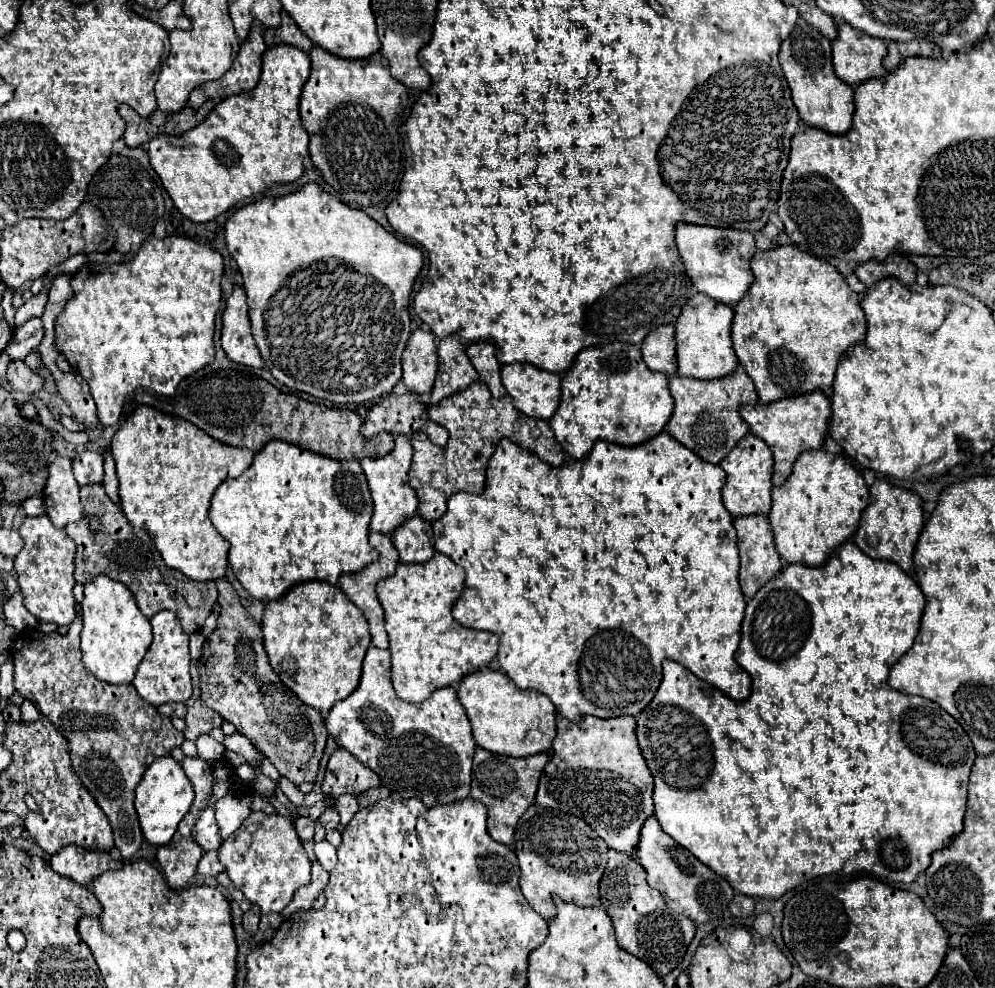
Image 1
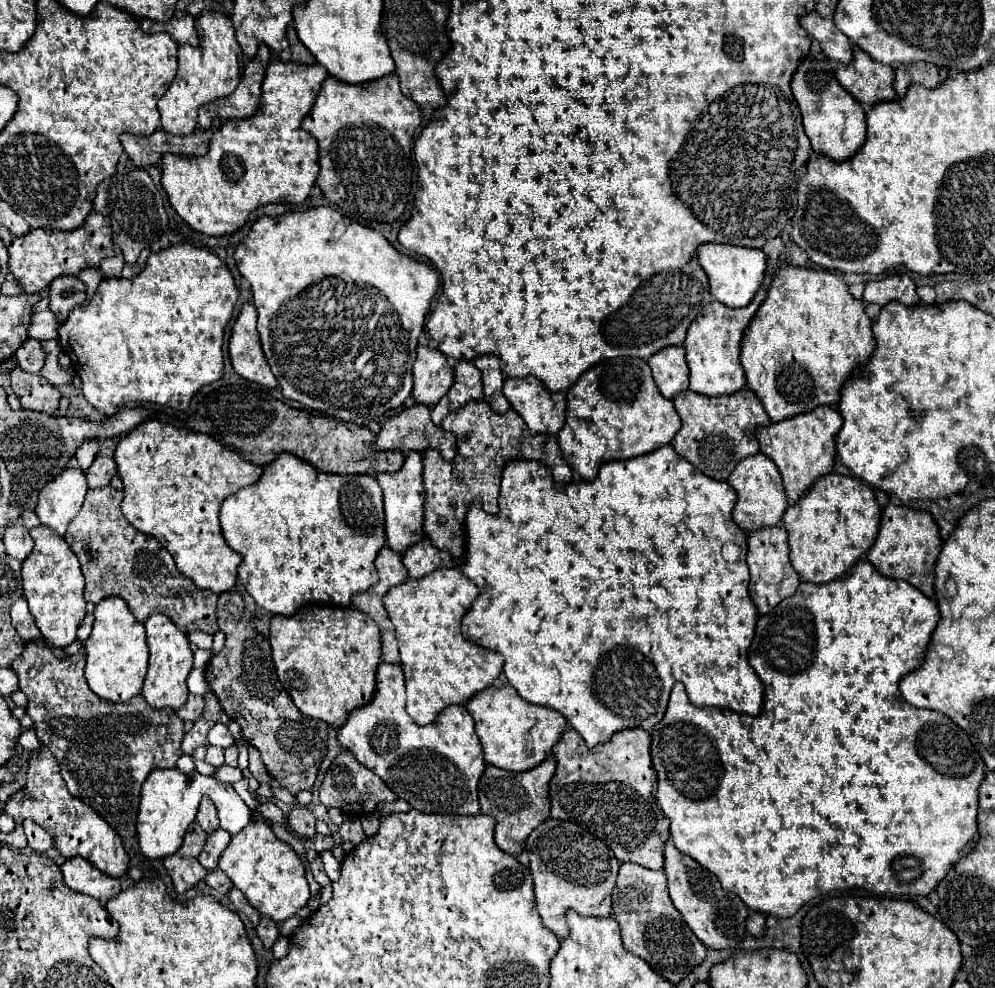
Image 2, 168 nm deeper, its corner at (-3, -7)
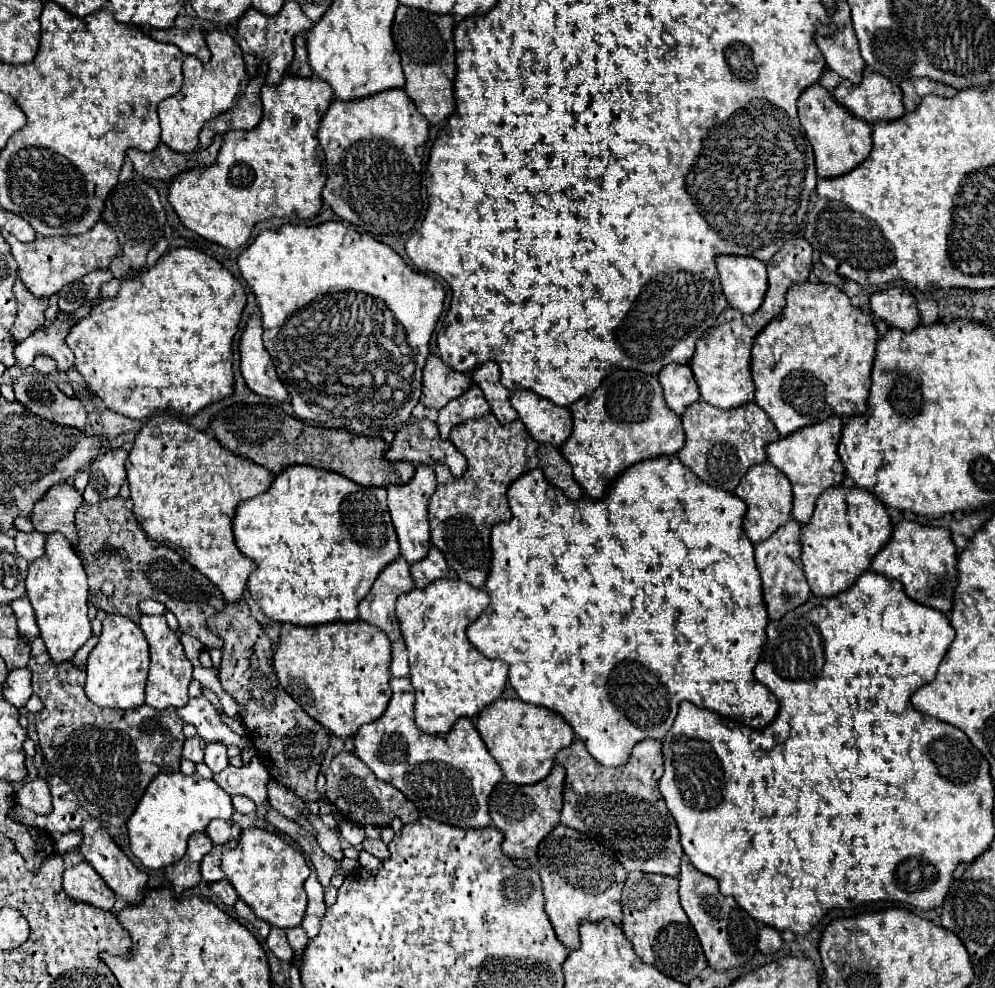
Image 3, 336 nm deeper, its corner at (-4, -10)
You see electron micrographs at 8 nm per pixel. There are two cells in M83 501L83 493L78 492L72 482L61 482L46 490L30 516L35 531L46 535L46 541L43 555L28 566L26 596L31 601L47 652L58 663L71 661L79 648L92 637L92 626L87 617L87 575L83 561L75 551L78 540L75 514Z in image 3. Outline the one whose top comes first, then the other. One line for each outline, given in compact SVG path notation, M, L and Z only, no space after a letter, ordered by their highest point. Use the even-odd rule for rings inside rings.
M61 482L46 490L33 508L30 520L35 531L43 535L59 532L71 545L76 545L78 536L75 529L75 514L84 501L72 482Z
M59 532L46 534L44 553L28 566L26 596L35 612L40 637L55 662L71 661L92 637L88 616L88 582L83 561L67 538Z

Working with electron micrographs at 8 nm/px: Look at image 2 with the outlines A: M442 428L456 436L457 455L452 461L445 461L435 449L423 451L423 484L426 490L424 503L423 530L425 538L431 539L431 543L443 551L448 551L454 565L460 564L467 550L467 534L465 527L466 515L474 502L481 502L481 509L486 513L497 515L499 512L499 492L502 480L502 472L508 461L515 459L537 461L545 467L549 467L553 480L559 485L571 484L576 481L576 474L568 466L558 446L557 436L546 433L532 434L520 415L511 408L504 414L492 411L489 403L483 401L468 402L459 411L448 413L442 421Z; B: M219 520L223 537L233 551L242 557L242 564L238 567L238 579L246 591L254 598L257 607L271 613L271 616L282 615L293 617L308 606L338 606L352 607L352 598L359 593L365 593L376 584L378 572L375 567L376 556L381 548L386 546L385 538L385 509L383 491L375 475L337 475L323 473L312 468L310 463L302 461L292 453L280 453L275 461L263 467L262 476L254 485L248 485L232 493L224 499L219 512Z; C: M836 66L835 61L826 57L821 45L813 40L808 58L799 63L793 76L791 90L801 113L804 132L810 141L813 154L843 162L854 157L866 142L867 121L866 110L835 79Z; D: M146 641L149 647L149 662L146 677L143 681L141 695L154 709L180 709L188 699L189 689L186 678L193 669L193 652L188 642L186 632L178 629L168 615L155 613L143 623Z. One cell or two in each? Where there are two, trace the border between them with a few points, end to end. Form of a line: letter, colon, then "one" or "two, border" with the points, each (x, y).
A: one
B: one
C: one
D: one

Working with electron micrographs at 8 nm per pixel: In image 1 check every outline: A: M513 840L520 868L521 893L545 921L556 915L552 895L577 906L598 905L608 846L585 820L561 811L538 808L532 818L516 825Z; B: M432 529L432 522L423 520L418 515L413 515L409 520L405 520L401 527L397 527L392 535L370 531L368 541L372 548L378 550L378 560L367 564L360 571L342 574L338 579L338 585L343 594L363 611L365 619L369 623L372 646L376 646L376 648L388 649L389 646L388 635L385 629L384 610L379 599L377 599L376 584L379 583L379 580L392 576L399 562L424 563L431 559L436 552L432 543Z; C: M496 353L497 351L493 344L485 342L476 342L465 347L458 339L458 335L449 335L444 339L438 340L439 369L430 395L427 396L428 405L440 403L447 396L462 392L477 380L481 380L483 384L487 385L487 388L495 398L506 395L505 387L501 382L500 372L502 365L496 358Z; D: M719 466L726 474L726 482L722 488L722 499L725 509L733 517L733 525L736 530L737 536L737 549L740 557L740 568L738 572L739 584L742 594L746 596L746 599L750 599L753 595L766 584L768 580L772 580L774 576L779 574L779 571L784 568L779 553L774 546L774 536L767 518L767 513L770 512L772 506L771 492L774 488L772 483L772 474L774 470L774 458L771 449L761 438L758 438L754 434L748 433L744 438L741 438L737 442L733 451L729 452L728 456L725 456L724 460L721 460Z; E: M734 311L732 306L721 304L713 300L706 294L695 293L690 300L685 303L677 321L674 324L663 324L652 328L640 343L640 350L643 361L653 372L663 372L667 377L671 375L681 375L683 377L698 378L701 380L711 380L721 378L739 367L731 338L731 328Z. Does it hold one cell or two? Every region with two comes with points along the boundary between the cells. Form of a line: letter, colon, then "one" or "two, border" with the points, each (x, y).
A: one
B: two, border (391, 535), (393, 546), (400, 561)
C: two, border (466, 347), (466, 356), (475, 368), (479, 379)
D: two, border (765, 515), (750, 513), (734, 517)
E: two, border (674, 324), (675, 349), (676, 374)

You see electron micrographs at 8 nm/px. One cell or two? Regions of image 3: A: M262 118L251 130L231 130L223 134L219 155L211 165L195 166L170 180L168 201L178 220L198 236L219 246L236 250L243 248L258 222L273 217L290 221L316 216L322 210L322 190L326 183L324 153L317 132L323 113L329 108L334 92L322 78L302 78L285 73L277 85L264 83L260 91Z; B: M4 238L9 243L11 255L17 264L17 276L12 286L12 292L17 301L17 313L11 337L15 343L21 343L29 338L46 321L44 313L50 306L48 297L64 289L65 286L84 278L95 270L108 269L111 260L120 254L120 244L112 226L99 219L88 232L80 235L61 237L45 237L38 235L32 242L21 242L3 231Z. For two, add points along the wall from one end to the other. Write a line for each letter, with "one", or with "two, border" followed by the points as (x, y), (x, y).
A: one
B: two, border (17, 279), (30, 293), (47, 297)

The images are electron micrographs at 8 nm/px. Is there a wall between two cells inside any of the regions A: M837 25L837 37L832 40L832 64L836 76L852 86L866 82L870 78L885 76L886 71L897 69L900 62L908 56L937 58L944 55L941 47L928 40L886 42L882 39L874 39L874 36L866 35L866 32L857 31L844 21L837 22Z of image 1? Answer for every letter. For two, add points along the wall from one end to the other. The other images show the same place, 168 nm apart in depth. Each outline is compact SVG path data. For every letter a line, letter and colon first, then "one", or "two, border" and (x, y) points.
A: two, border (887, 42), (886, 53), (881, 59), (885, 71)

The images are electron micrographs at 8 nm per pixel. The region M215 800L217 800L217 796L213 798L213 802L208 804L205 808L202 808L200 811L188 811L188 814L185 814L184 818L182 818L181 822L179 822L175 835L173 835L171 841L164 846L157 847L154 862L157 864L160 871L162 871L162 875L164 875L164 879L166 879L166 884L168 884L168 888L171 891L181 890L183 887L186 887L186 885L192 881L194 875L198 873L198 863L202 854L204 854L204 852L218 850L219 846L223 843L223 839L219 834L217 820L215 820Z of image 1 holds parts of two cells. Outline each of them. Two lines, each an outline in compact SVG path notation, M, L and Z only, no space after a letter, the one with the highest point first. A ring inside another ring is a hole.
M217 796L213 798L213 802L197 811L198 819L192 828L192 838L203 848L204 852L218 850L223 843L217 820L215 820L215 800Z
M195 810L188 811L179 822L175 835L168 844L157 847L155 864L162 871L171 891L181 890L198 873L203 848L192 838L192 828L198 819Z

